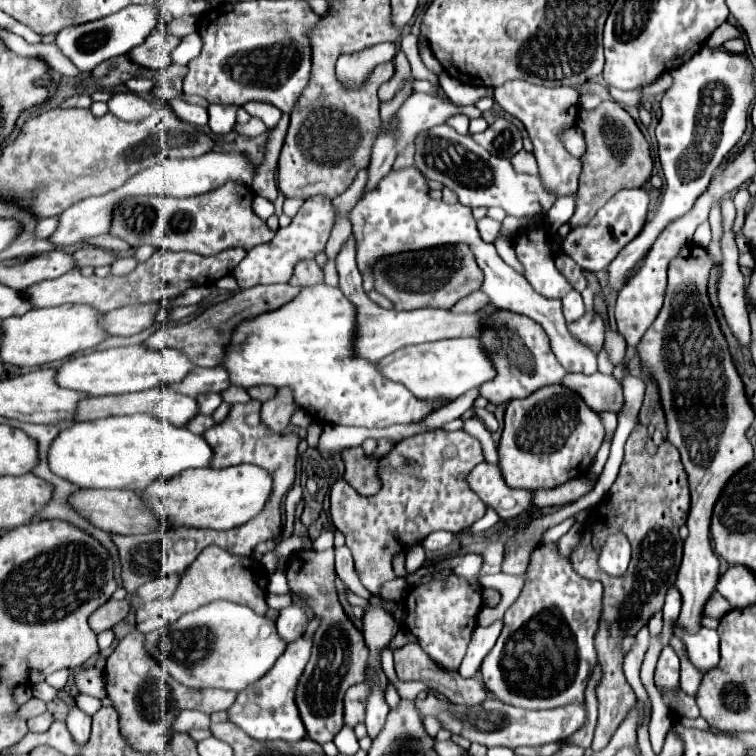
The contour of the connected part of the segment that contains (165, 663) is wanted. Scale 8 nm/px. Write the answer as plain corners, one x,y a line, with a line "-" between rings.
216,601
200,607
200,611
182,615
176,623
148,633
146,647
148,653
186,687
242,691
274,667
288,643
280,639
276,623
270,617
256,615
246,605

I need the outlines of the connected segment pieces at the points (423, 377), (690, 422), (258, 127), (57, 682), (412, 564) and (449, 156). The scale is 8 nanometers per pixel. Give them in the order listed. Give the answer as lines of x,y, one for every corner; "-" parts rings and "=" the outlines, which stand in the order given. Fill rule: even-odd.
472,337
442,339
424,345
408,345
380,359
378,367
380,371
384,371
384,375
388,375
388,379
404,383
416,397
422,399
444,397
452,401
460,397
464,391
480,387
482,383
496,377
496,369
488,355
488,349
480,343
480,339
472,339
=
688,245
670,263
664,307
638,343
644,371
660,385
662,405
668,417
668,441
682,455
692,493
688,515
690,535
684,541
684,557
674,583
682,595
678,629
690,635
700,631
704,605
716,591
720,579
718,557
710,545
712,503
716,503
716,495
720,495
720,487
724,487
728,475
754,459
752,445
746,437
754,421
754,411
744,395
744,385
708,301
706,281
710,269
708,253
696,245
=
252,117
246,125
236,125
236,131
240,135
246,135
246,137
256,137
256,135
262,135
266,131
266,125
260,119
=
66,669
54,671
54,673
50,673
50,675
46,677
46,683
50,683
50,685
56,687
56,689
62,689
62,687
66,685
66,681
68,681
68,671
66,671
=
418,544
408,549
405,557
406,575
402,579
408,579
412,573
416,573
424,565
424,561
426,557
424,557
424,549
421,545
=
436,125
436,127
428,129
424,135
420,135
420,139
416,139
416,157
414,157
414,161
416,161
416,169
426,179
440,181
444,187
452,189
458,195
458,201
462,205
470,207
470,209
476,209
476,207
500,207
500,209
506,211
506,215
534,219
538,215
548,215
550,207
558,199
556,193
552,193
550,189
544,187
544,183
542,183
542,179
538,175
526,175
526,173
514,171
514,167
512,167
512,163
508,159
490,155
486,149
482,149
478,143
474,143
470,135
458,135
448,125

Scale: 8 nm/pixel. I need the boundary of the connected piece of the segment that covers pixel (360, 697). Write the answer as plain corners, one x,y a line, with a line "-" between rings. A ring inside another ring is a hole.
366,683
350,687
344,695
344,725
356,727
364,721
364,699
368,695

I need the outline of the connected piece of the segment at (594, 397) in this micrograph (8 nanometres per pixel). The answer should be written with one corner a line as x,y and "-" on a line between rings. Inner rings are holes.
566,375
564,383
566,387
574,389
582,395
582,399
588,403
588,407
596,413
612,411
620,413
624,407
624,389
622,379
606,377
606,375

